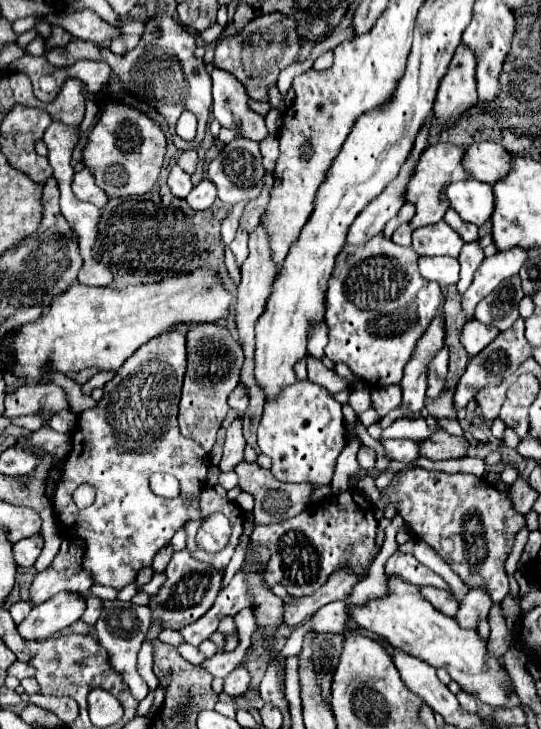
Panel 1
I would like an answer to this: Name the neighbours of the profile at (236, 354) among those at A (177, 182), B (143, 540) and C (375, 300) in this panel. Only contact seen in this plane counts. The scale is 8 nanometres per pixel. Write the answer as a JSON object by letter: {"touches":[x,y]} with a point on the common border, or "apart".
{"A":"apart","B":{"touches":[180,398]},"C":"apart"}

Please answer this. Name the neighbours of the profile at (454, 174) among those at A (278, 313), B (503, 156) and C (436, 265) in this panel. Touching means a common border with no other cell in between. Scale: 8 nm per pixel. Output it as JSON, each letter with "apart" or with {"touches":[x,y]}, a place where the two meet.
{"A":{"touches":[412,173]},"B":{"touches":[461,165]},"C":"apart"}

